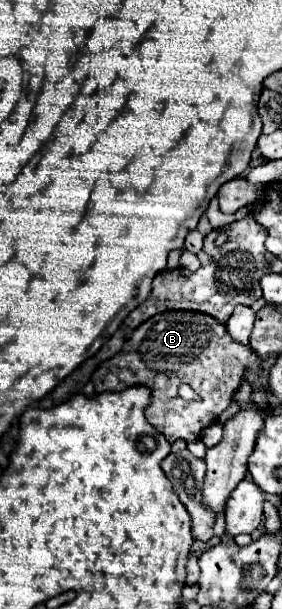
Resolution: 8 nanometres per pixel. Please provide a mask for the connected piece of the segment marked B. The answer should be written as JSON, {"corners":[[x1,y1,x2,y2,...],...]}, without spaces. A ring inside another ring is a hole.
{"corners":[[169,311,139,325,125,341,123,349,95,369,91,381,97,395,107,391,119,393,137,385,147,387,151,391,151,403,145,409,145,419,173,443,177,439,199,439,201,431,229,407,243,379,253,383,259,371,261,359,251,349,235,343,231,335,227,335,223,323,193,311],[181,383,191,385,191,389,201,395,201,401,181,399,177,395]]}

